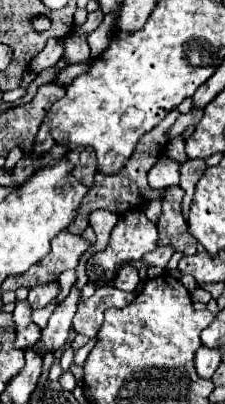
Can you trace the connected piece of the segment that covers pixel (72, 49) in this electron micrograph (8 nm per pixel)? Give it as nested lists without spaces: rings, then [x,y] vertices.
[[[67,36],[63,40],[65,44],[65,54],[63,58],[67,60],[67,64],[83,64],[89,60],[89,46],[85,38],[77,38],[77,36]]]

